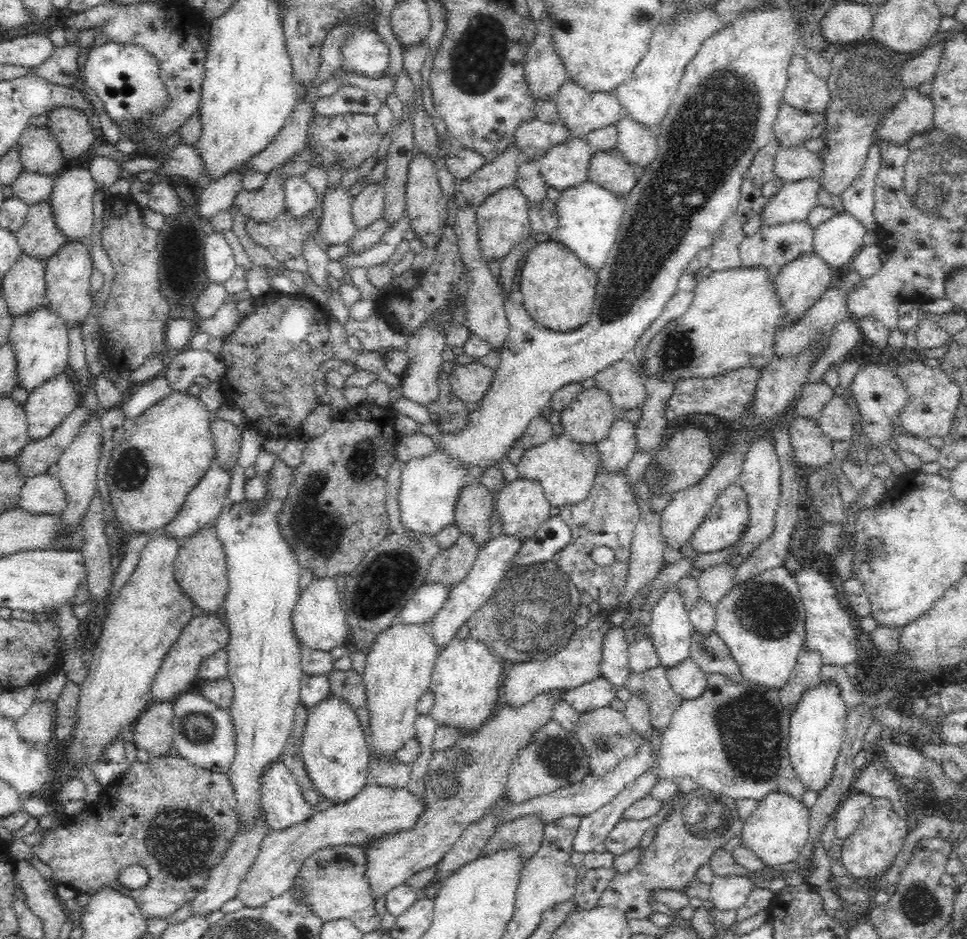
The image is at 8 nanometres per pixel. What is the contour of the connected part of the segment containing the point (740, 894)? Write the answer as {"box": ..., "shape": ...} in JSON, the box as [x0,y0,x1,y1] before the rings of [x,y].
{"box":[710,876,753,911],"shape":[[[715,876],[711,883],[710,900],[719,910],[736,911],[746,904],[747,897],[753,889],[753,884],[746,877]]]}

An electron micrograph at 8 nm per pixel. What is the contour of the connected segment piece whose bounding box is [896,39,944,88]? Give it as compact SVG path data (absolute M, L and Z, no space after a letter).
M944 39L923 50L920 56L910 60L896 77L904 83L904 88L920 86L923 82L932 81L944 55Z

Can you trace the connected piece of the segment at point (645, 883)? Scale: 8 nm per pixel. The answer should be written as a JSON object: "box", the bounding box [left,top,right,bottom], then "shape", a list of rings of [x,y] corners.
{"box":[596,787,744,919],"shape":[[[699,787],[693,794],[682,797],[669,820],[656,830],[652,844],[642,853],[633,870],[616,874],[598,898],[596,907],[613,906],[628,919],[646,919],[651,913],[648,904],[654,901],[650,899],[653,890],[681,890],[690,886],[698,868],[710,862],[712,853],[742,831],[744,824],[736,813],[732,798]]]}

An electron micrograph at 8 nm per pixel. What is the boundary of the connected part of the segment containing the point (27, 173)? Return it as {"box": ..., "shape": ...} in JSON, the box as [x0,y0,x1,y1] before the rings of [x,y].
{"box":[11,168,55,206],"shape":[[[23,168],[11,182],[13,194],[28,206],[49,197],[54,186],[55,174],[42,174]]]}

